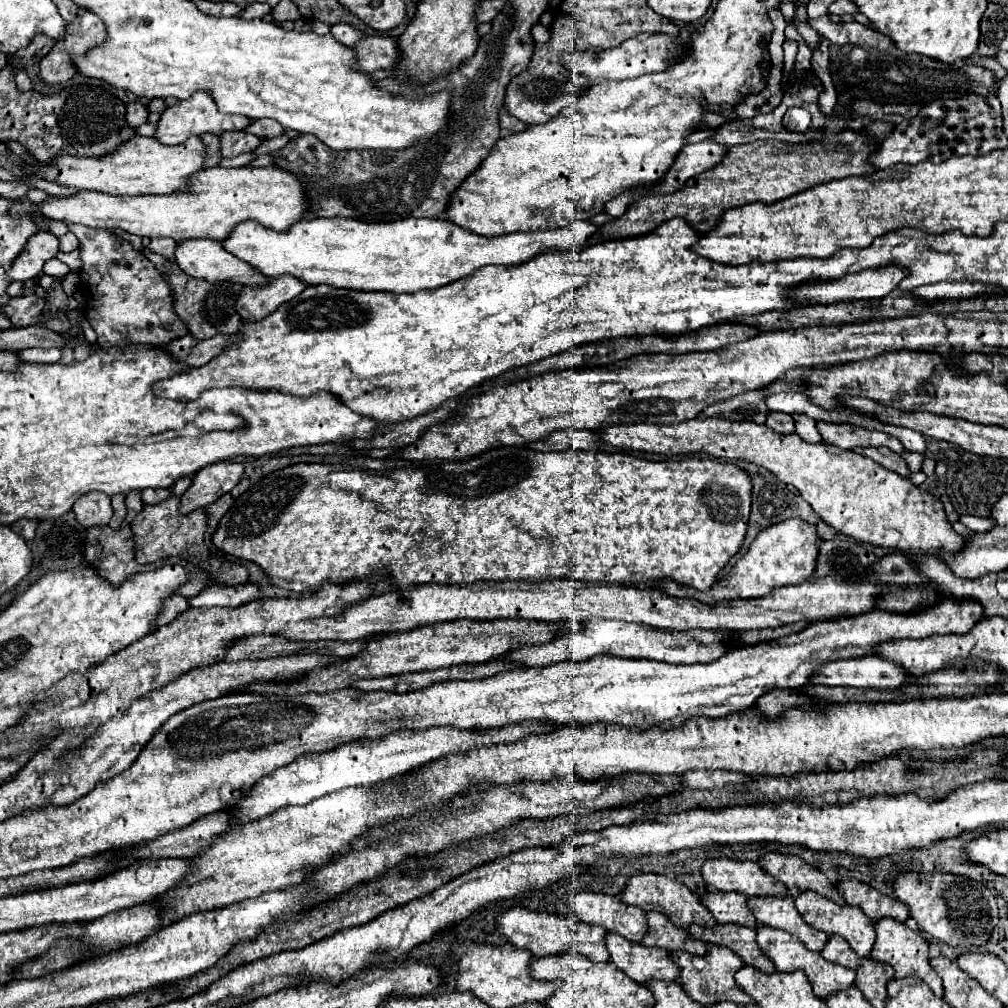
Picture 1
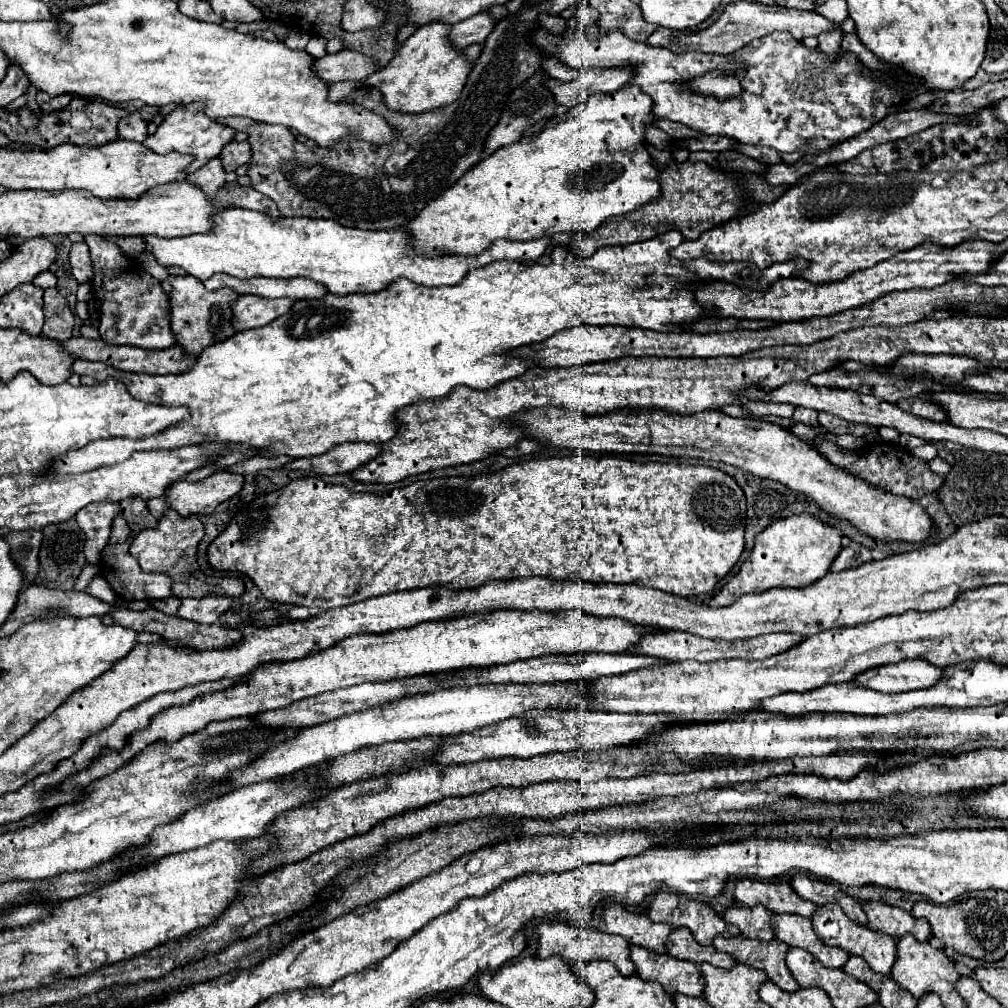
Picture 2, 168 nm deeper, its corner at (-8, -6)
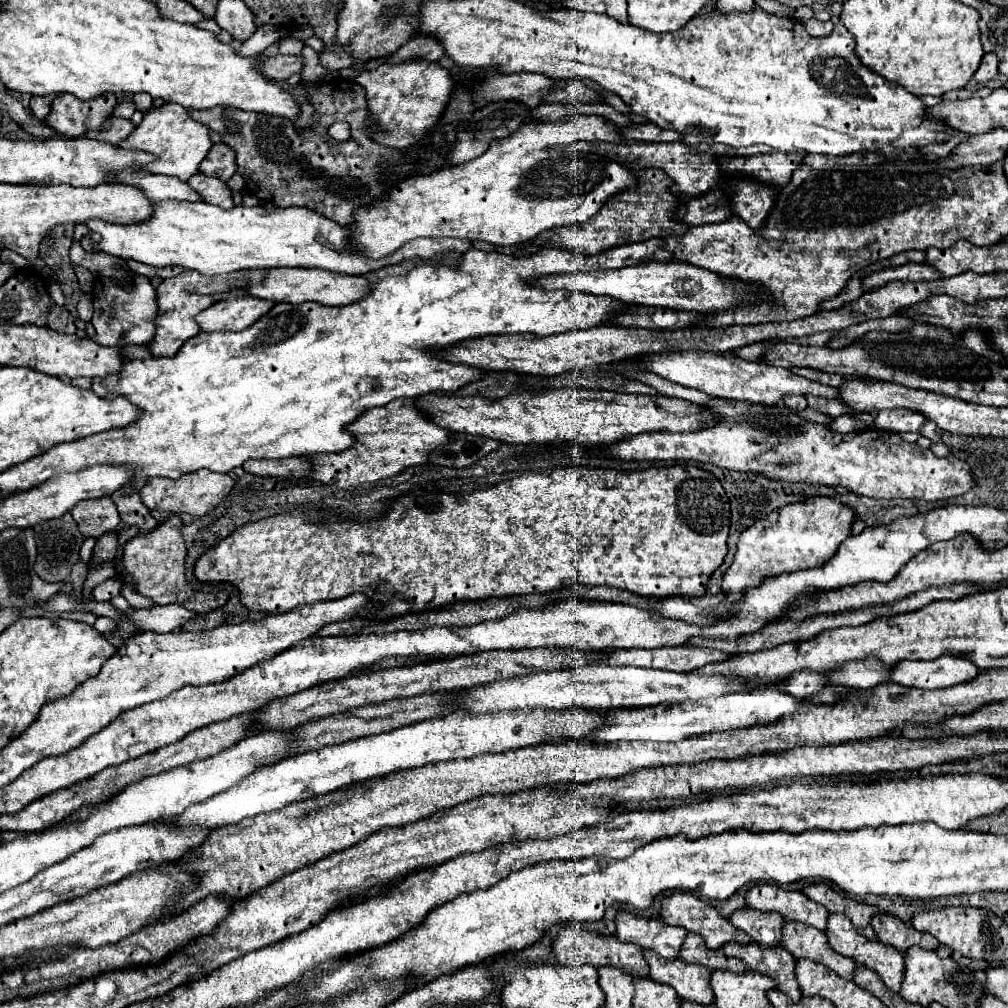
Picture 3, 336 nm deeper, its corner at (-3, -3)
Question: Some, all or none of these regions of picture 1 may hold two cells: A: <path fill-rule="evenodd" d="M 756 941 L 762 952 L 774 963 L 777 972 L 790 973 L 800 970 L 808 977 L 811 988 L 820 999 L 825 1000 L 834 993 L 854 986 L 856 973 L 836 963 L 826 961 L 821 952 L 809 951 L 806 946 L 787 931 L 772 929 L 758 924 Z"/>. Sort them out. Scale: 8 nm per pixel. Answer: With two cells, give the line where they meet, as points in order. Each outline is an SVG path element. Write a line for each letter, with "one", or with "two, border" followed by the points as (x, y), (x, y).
A: one

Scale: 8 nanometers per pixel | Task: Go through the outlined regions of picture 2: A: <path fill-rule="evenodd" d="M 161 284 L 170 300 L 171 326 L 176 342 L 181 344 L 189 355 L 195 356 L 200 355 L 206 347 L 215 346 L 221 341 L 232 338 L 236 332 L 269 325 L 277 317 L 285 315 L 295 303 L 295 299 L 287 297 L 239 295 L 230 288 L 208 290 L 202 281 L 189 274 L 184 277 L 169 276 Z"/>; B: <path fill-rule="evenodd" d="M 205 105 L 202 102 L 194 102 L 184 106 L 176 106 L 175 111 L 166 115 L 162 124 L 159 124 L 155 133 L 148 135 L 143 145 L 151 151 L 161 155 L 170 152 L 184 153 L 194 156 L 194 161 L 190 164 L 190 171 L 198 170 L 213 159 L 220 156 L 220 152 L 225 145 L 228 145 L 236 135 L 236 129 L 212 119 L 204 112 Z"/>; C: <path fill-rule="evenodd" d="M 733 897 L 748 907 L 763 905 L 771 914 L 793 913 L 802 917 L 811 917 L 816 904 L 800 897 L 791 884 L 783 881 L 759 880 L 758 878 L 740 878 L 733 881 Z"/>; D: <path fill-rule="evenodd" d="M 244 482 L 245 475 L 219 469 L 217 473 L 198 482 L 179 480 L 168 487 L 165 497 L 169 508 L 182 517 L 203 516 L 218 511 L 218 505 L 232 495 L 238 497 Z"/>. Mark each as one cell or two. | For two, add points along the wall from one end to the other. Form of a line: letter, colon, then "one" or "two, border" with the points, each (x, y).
A: two, border (240, 295), (232, 306), (232, 326), (236, 331)
B: one
C: one
D: one

